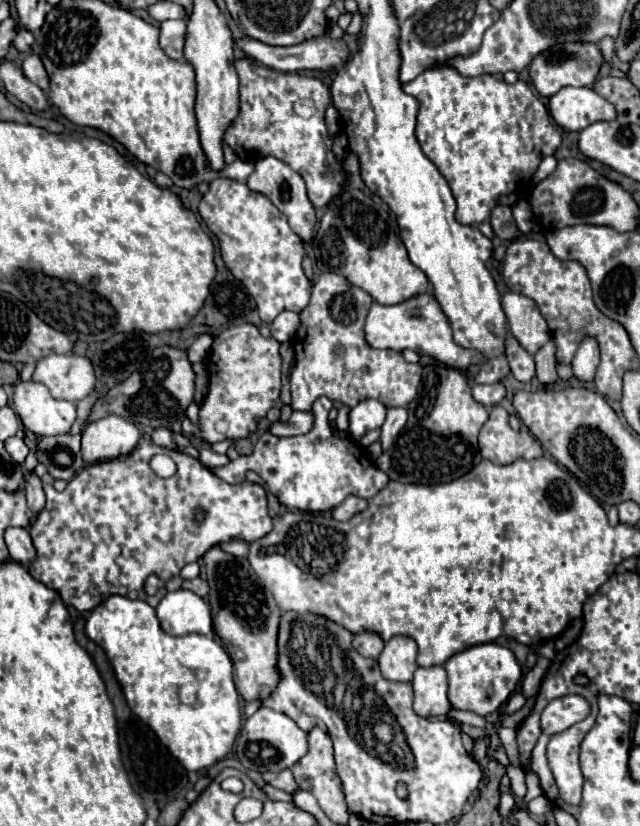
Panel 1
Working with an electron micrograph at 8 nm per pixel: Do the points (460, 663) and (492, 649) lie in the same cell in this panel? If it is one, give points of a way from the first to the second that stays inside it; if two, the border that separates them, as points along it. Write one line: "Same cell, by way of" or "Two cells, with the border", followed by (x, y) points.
Same cell, by way of (464, 658)

